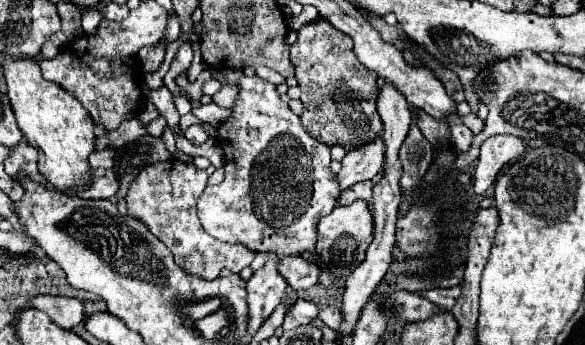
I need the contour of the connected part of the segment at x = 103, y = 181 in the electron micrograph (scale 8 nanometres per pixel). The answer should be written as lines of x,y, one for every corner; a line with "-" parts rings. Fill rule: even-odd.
98,169
98,171
92,171
92,187
86,189
86,191
76,191
72,195
76,197
102,197
102,199
110,199
118,193
118,177
112,169

